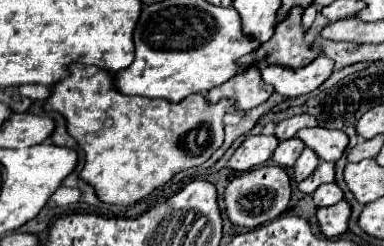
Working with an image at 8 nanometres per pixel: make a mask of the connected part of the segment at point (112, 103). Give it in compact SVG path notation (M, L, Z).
M73 63L69 75L53 85L51 95L45 99L45 111L57 111L67 121L67 133L77 141L85 153L85 165L79 173L87 185L95 189L97 199L103 203L131 205L147 197L157 187L171 181L177 173L203 165L223 143L223 115L231 99L221 99L219 103L209 103L205 95L191 95L179 103L149 99L149 97L127 97L113 87L113 77L105 69Z

